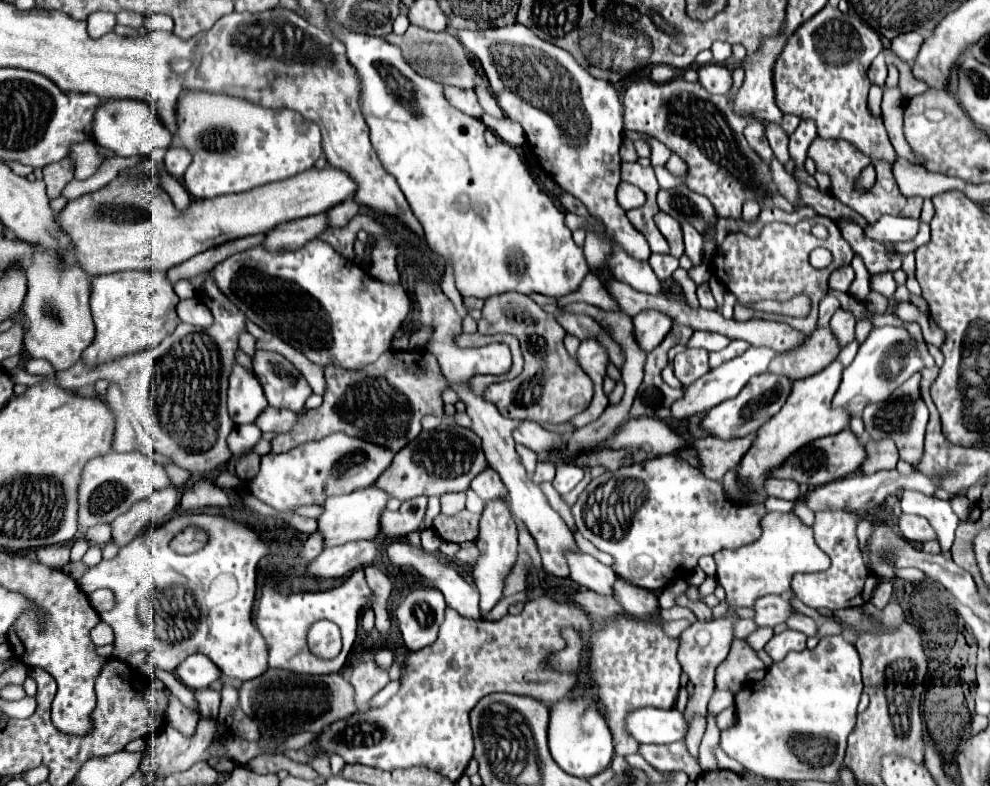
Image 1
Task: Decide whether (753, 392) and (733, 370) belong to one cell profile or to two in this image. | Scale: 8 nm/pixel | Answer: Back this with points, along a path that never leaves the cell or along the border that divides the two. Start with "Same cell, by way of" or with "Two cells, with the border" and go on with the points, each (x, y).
Two cells, with the border (706, 411), (709, 411), (725, 400), (729, 400), (729, 398), (734, 398), (751, 378), (769, 371)

